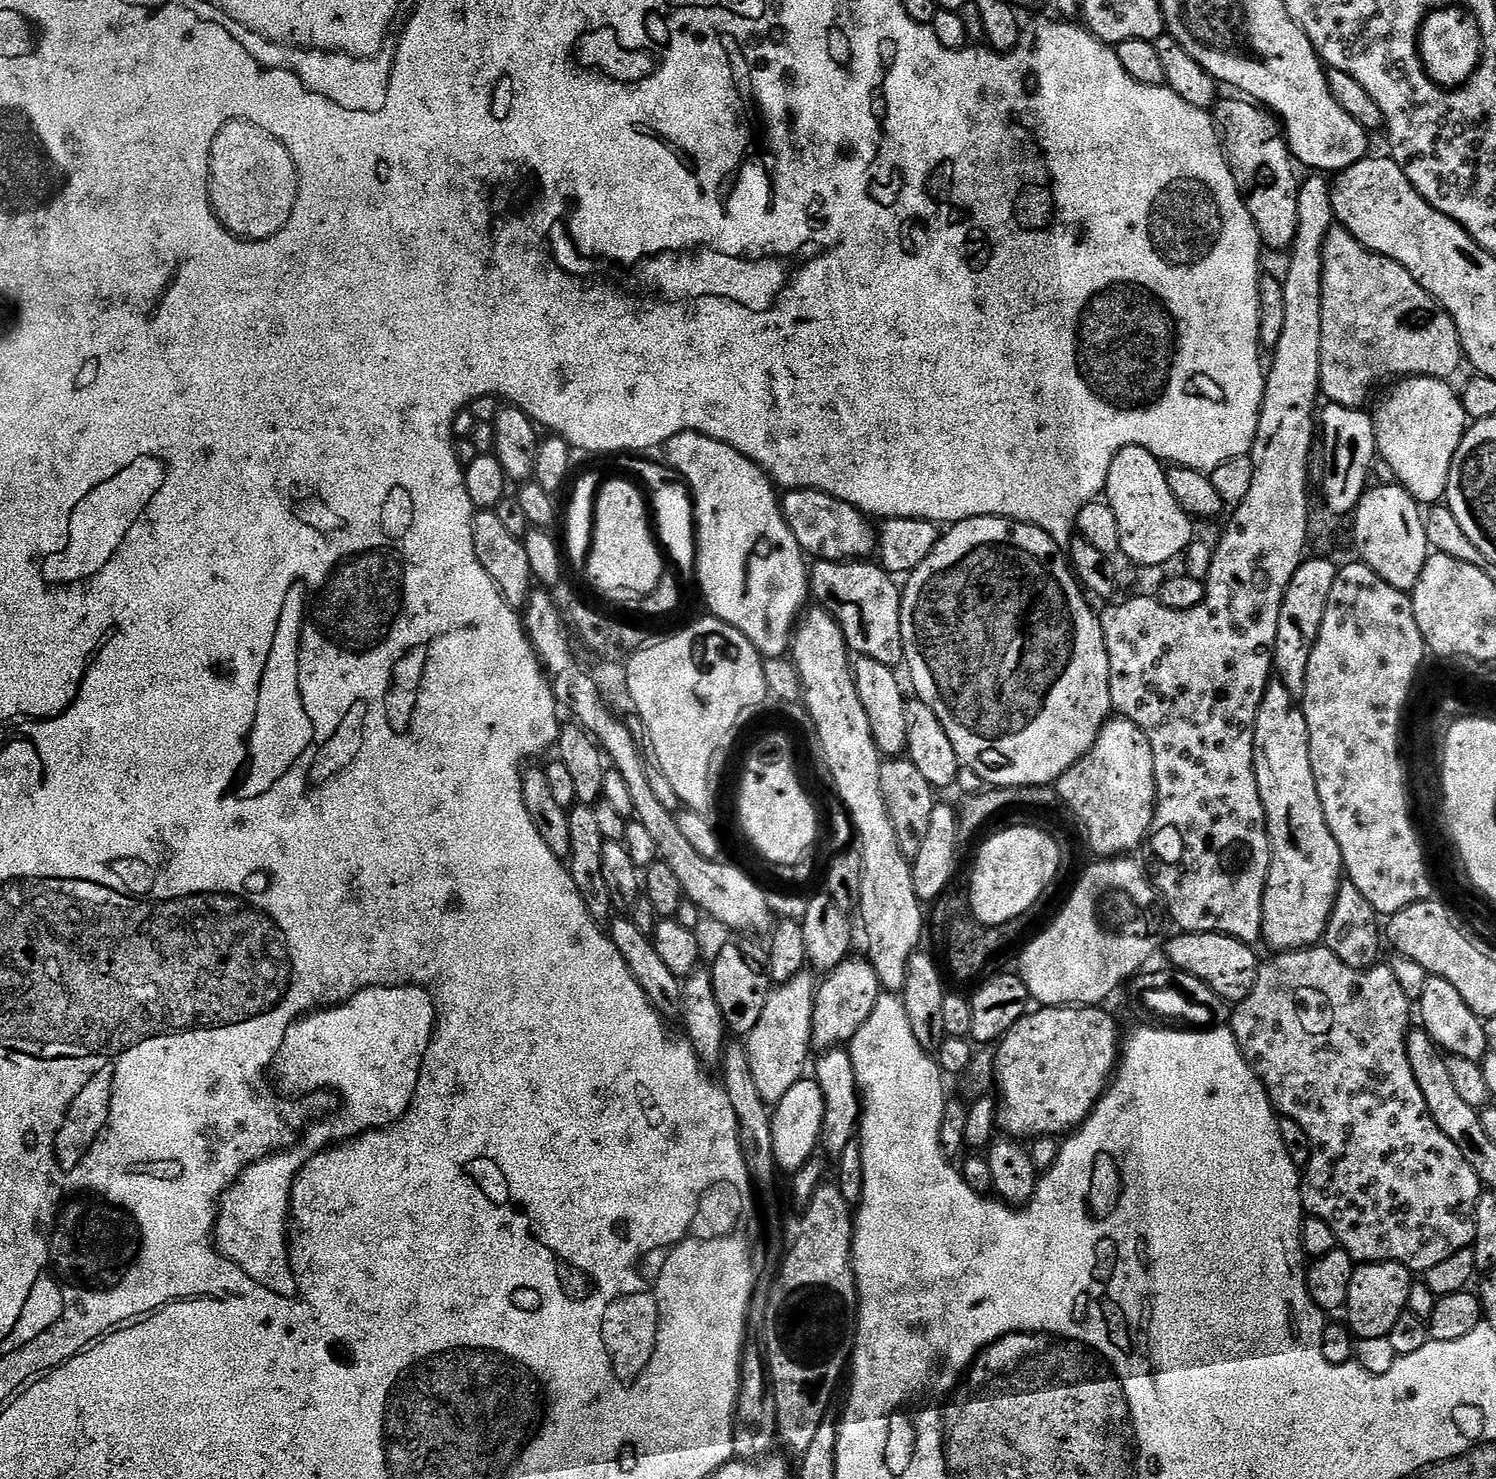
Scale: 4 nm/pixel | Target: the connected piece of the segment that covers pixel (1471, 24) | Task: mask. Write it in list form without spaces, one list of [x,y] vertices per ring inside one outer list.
[[[1445,6],[1429,12],[1420,28],[1420,61],[1428,77],[1441,88],[1455,90],[1468,83],[1480,66],[1480,31],[1473,16],[1459,6]]]

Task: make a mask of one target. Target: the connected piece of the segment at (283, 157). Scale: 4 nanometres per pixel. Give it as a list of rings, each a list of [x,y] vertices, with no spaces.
[[[226,118],[224,124],[217,127],[213,140],[209,140],[206,149],[206,207],[208,216],[215,226],[230,238],[231,242],[241,246],[254,247],[262,244],[269,244],[275,237],[285,235],[291,216],[295,213],[295,203],[300,201],[304,193],[304,177],[298,166],[297,156],[292,154],[292,142],[288,140],[288,132],[279,132],[272,124],[257,123],[254,118]]]

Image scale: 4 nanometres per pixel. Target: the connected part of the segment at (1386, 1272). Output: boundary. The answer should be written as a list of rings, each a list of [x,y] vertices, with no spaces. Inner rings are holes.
[[[1360,1264],[1348,1286],[1347,1327],[1362,1340],[1388,1336],[1390,1330],[1394,1330],[1394,1322],[1398,1322],[1398,1318],[1407,1309],[1413,1283],[1413,1273],[1403,1264]]]

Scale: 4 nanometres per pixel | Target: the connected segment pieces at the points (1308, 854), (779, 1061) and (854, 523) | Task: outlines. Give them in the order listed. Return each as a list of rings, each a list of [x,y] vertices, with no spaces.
[[[1279,682],[1269,683],[1256,711],[1254,762],[1264,817],[1268,820],[1268,838],[1272,841],[1272,861],[1264,891],[1262,940],[1263,943],[1276,948],[1272,950],[1277,953],[1311,948],[1323,941],[1324,931],[1336,901],[1336,892],[1342,883],[1342,861],[1338,842],[1334,842],[1334,834],[1330,834],[1330,826],[1326,822],[1322,802],[1318,798],[1318,786],[1314,782],[1314,770],[1310,762],[1308,723],[1303,707],[1298,706],[1297,701],[1286,690],[1286,686]]]
[[[801,974],[769,991],[762,1018],[758,1018],[758,1026],[748,1032],[746,1047],[750,1058],[750,1074],[754,1074],[754,1086],[758,1086],[758,1094],[769,1106],[782,1102],[790,1086],[805,1079],[804,1067],[808,1064],[808,1055],[814,1052],[812,1019],[817,987],[815,979],[812,981],[808,974]]]
[[[793,488],[782,496],[784,517],[798,542],[809,557],[816,560],[860,562],[877,551],[878,532],[873,521],[852,504],[828,496],[813,488]]]

